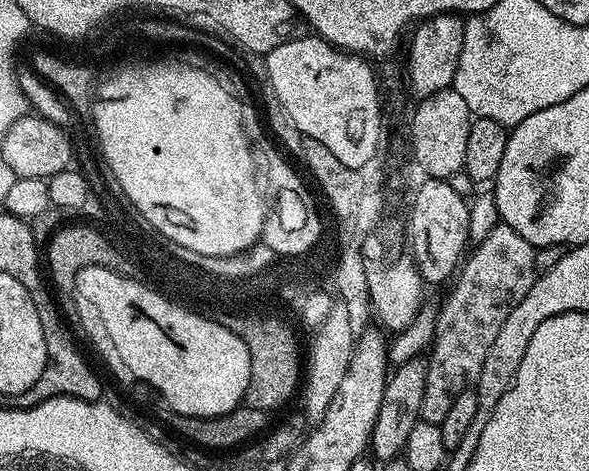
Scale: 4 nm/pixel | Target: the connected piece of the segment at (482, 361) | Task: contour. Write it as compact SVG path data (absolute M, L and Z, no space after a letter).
M501 223L498 226L498 229L491 230L478 243L477 250L473 254L470 252L464 258L459 269L461 278L458 279L457 286L453 289L453 305L443 306L441 313L439 309L439 316L435 321L435 336L431 342L433 354L427 357L429 374L425 380L425 392L428 395L421 404L421 421L425 423L430 421L433 427L440 426L447 411L451 411L453 396L466 392L472 386L469 384L480 378L481 370L486 364L489 352L493 349L495 339L499 335L507 315L511 315L513 306L525 298L527 291L531 291L534 281L539 276L534 246L529 245L527 239L523 239L523 235L519 235L508 225Z

